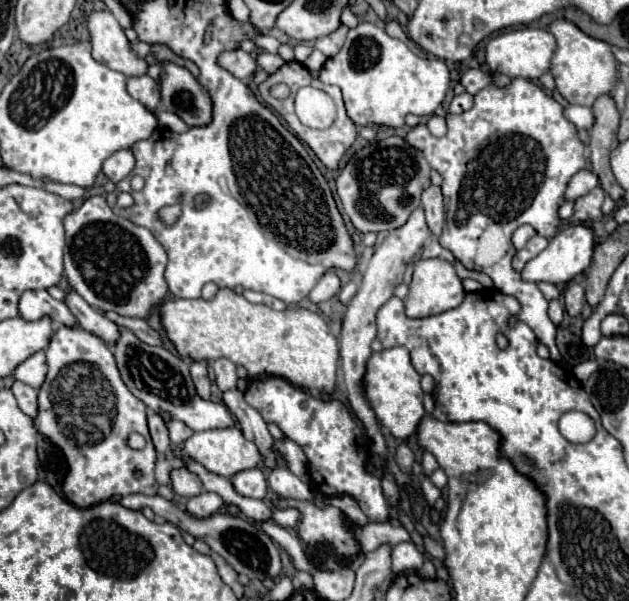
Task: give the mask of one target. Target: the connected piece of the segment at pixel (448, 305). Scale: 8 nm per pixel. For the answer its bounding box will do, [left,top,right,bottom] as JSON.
[406,260,466,318]

